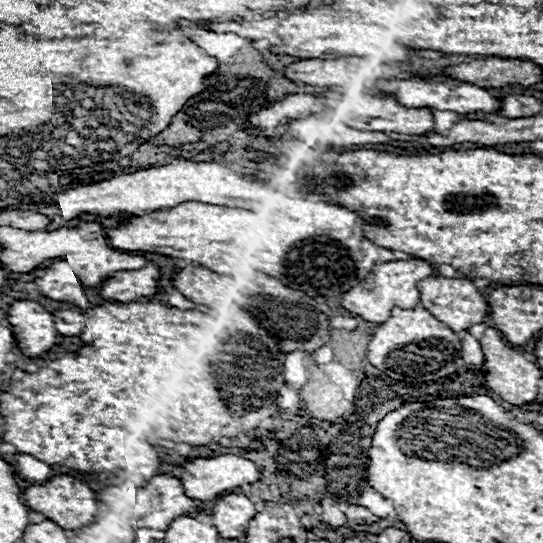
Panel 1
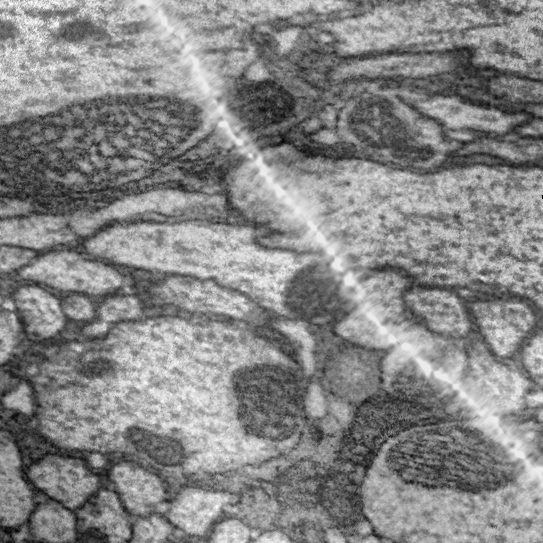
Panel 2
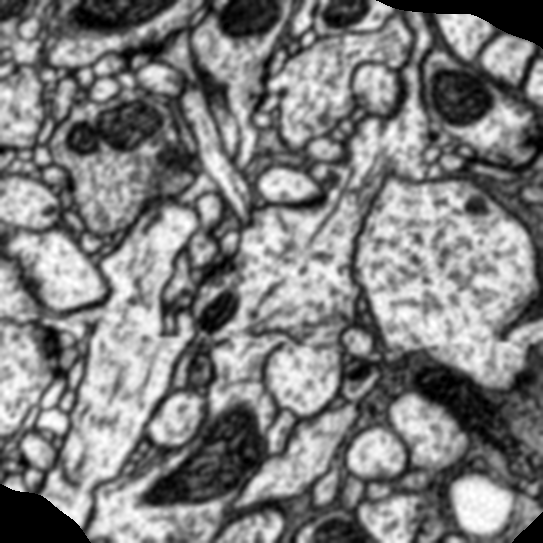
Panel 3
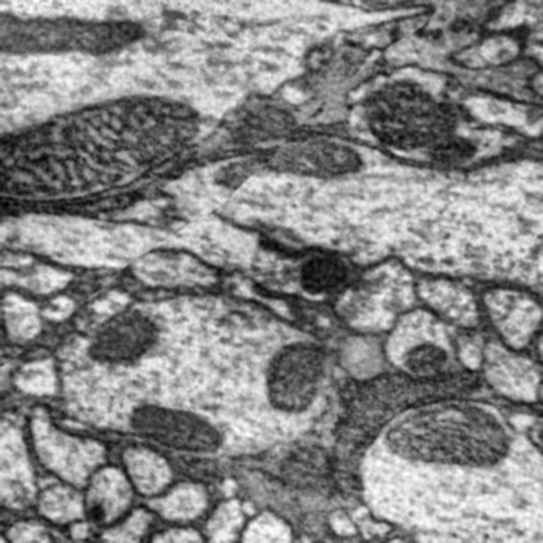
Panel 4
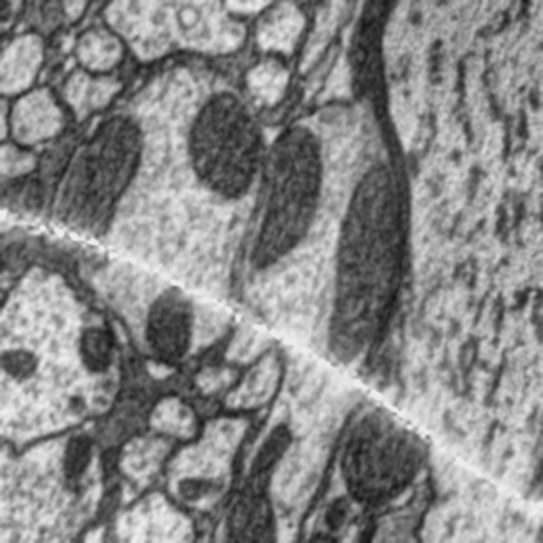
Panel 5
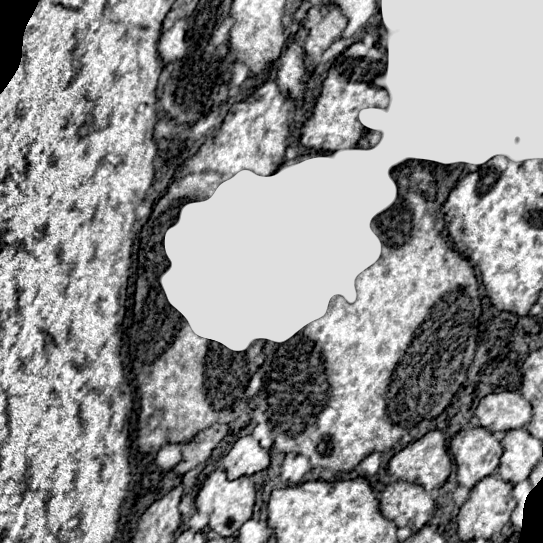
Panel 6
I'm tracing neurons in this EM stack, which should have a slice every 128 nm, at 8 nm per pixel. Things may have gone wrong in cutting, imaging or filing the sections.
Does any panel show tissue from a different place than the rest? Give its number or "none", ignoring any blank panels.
3

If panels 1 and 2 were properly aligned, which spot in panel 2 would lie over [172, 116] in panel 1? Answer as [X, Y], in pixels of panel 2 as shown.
[185, 133]

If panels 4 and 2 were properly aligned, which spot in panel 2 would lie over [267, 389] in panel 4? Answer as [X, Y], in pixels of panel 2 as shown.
[259, 407]

